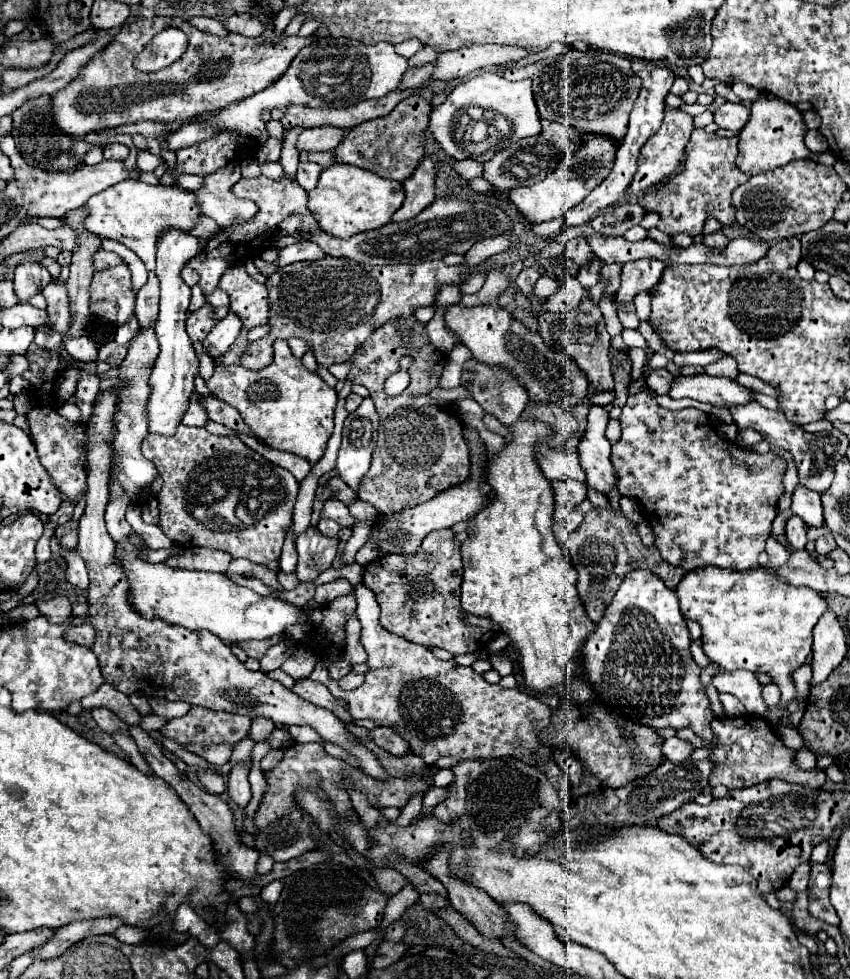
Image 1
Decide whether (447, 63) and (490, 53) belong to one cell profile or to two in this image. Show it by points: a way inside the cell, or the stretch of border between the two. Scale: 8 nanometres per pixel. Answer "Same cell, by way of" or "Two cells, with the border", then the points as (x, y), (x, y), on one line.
Same cell, by way of (454, 63)

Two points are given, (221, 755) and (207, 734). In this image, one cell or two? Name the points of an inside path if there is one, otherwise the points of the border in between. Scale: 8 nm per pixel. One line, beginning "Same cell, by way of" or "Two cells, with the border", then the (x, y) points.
Two cells, with the border (181, 745), (191, 744), (211, 746), (216, 744), (237, 744)

